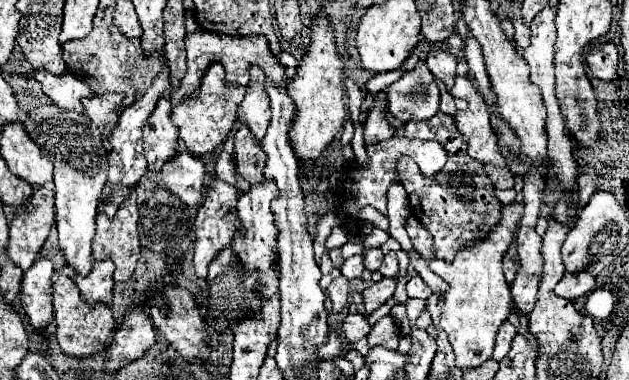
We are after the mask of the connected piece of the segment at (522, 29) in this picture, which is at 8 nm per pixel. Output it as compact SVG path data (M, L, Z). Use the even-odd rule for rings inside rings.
M513 21L513 27L515 27L515 43L517 43L517 49L525 49L529 45L529 27L523 23L523 21Z

